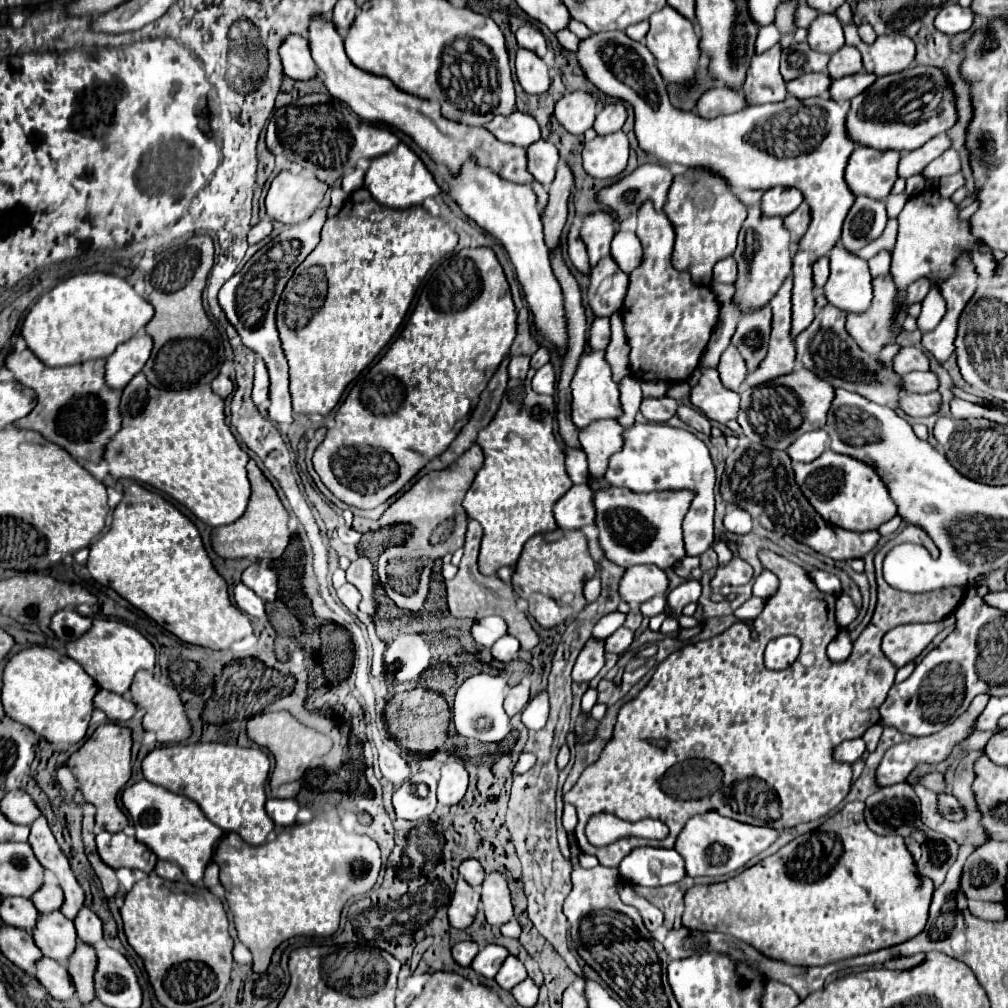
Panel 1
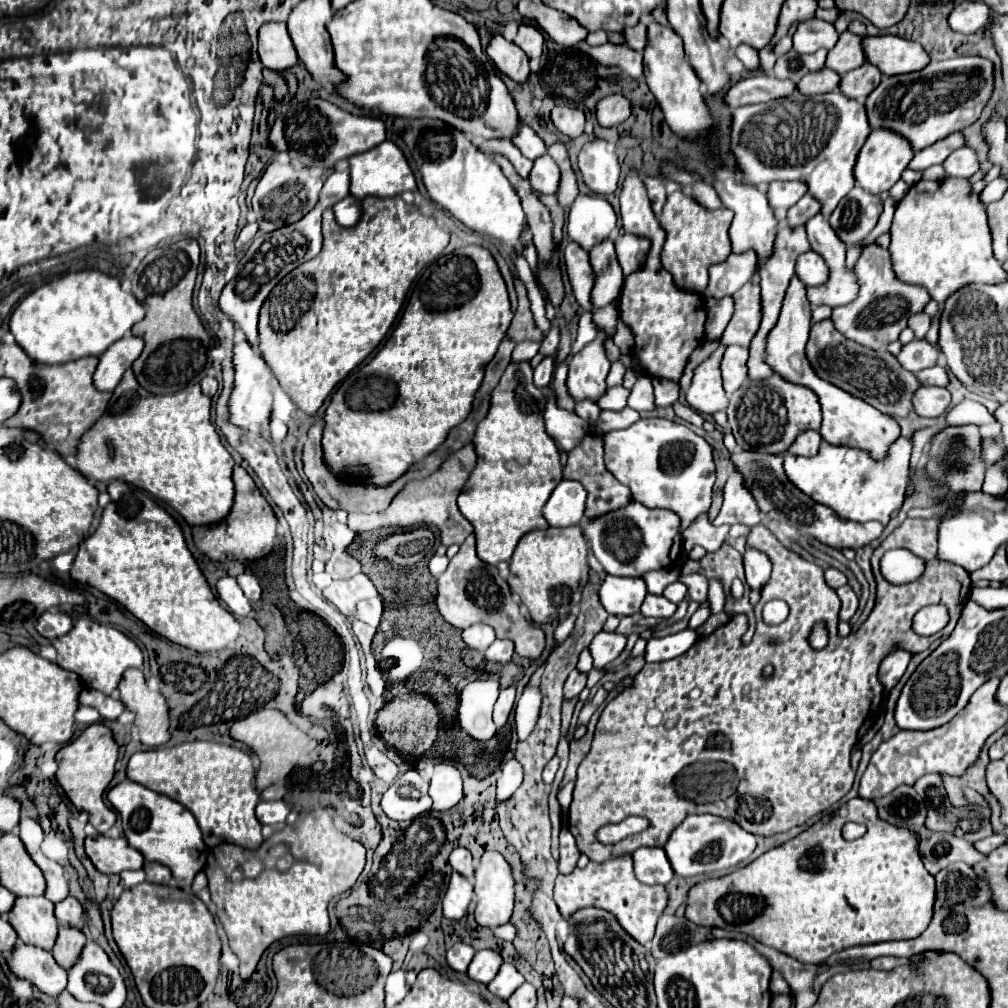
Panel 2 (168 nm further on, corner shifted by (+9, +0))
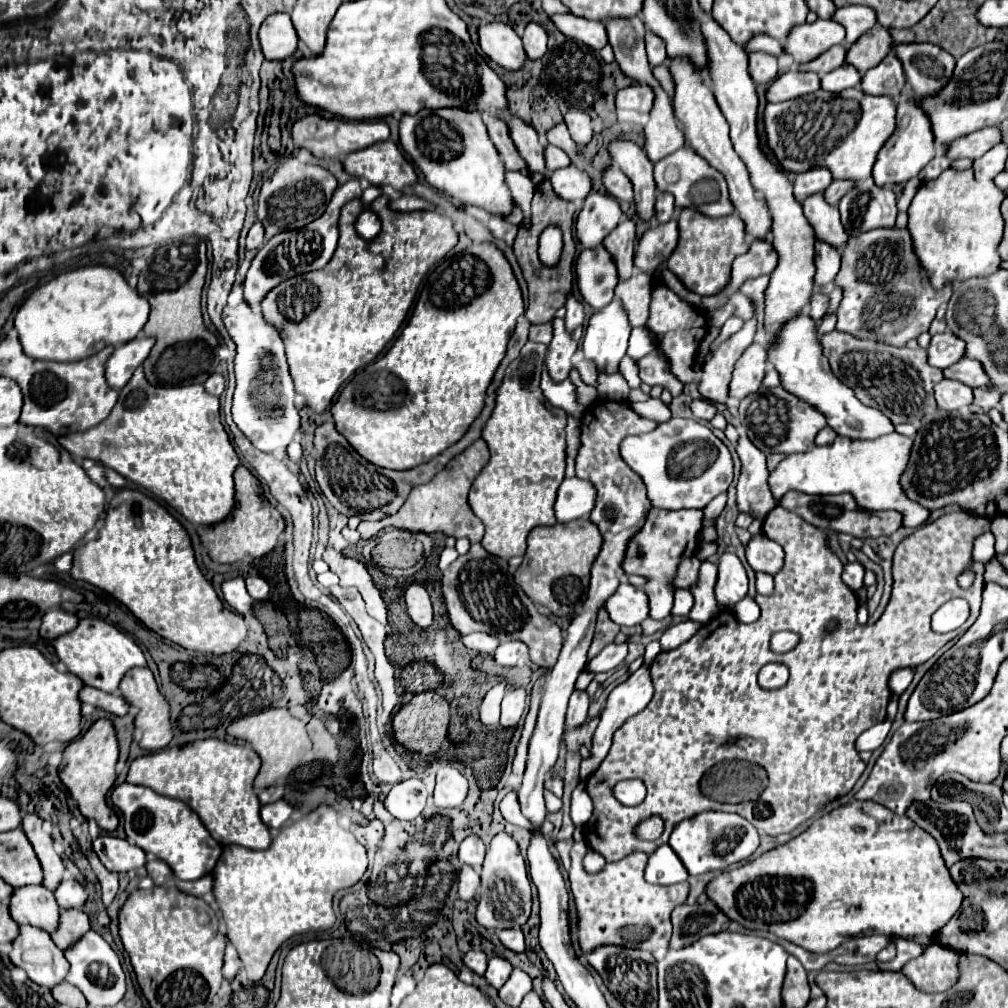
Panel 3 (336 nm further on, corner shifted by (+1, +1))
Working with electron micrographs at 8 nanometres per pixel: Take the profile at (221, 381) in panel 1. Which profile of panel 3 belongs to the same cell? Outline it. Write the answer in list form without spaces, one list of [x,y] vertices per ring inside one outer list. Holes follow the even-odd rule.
[[[210,375],[208,379],[206,379],[206,383],[204,383],[204,387],[206,387],[206,391],[210,393],[210,395],[222,395],[222,391],[224,391],[224,387],[226,387],[226,379],[222,377],[222,375]]]

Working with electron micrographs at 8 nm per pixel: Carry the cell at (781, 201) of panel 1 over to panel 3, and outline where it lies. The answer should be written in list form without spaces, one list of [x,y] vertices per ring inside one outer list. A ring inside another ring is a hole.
[[[816,167],[812,171],[800,173],[794,177],[794,197],[798,203],[802,203],[806,197],[824,191],[832,183],[830,171],[824,171],[824,167]]]

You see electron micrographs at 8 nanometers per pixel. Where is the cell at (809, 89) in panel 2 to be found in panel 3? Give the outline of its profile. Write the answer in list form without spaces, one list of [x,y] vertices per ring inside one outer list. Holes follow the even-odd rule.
[[[844,63],[842,67],[830,71],[828,75],[824,75],[820,79],[820,87],[824,91],[830,91],[830,93],[836,93],[836,91],[844,91],[848,87],[858,87],[860,85],[860,71],[856,71],[852,65]]]

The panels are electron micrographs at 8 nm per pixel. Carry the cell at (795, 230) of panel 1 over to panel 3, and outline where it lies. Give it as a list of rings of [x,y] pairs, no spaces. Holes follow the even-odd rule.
[[[832,181],[832,185],[830,185],[822,195],[824,195],[826,203],[838,205],[838,201],[844,197],[844,193],[846,193],[850,187],[852,187],[852,183],[836,183],[836,181]]]

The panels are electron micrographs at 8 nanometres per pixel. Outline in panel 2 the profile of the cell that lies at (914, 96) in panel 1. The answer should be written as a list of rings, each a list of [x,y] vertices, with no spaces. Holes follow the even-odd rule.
[[[956,56],[942,62],[930,62],[924,70],[890,76],[868,96],[866,112],[870,126],[892,128],[910,140],[918,152],[936,140],[974,124],[994,90],[994,62],[980,56]]]

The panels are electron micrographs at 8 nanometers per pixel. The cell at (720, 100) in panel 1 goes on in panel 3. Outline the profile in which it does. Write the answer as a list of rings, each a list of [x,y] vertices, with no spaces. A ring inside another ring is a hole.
[[[788,71],[778,75],[768,91],[766,91],[766,101],[776,103],[776,101],[788,101],[796,99],[800,95],[808,95],[812,91],[820,89],[820,77],[816,73],[800,73],[800,71]]]

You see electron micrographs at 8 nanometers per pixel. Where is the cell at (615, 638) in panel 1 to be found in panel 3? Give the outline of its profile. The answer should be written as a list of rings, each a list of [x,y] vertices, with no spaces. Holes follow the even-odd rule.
[[[610,643],[588,663],[588,671],[594,671],[594,673],[610,671],[618,667],[626,655],[628,655],[628,643],[620,643],[620,645]]]

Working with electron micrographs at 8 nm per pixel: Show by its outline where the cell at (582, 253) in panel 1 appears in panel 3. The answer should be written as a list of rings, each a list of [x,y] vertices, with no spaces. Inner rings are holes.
[[[602,245],[594,249],[582,249],[576,259],[576,283],[584,301],[596,311],[614,299],[618,273],[612,257]]]

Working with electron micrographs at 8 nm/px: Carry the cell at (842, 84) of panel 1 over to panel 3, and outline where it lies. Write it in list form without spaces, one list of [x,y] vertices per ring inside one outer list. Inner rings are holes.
[[[888,53],[880,61],[880,65],[872,67],[870,71],[866,71],[862,75],[860,91],[868,93],[868,95],[896,97],[896,95],[900,95],[904,83],[906,83],[906,79],[904,79],[904,71],[902,71],[900,61],[892,53]]]

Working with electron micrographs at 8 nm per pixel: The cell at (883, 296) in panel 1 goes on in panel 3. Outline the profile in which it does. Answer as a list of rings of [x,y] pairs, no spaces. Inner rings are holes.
[[[896,227],[872,229],[850,239],[842,253],[842,269],[834,283],[844,291],[836,311],[836,329],[858,339],[872,339],[894,347],[904,347],[906,341],[928,331],[938,307],[952,295],[952,287],[944,287],[942,291],[932,289],[924,269],[916,263],[916,255],[912,255],[908,231]]]

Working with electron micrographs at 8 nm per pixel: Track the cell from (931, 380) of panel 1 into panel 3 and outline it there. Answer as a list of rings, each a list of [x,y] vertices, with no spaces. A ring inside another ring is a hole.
[[[960,359],[958,363],[942,369],[946,379],[954,379],[960,383],[966,383],[968,387],[980,387],[988,383],[988,377],[984,375],[980,363],[976,363],[974,359]]]

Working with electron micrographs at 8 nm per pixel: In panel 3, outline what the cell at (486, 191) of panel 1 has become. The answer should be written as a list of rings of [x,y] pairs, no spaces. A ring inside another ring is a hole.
[[[424,109],[424,111],[418,111],[416,115],[404,115],[400,121],[400,145],[410,155],[410,159],[418,165],[418,169],[424,173],[426,181],[434,189],[458,199],[462,205],[480,207],[490,215],[508,217],[512,213],[514,199],[504,179],[504,173],[506,173],[504,163],[496,147],[488,139],[486,125],[482,123],[480,115],[472,115],[468,111],[456,111],[456,109]]]

